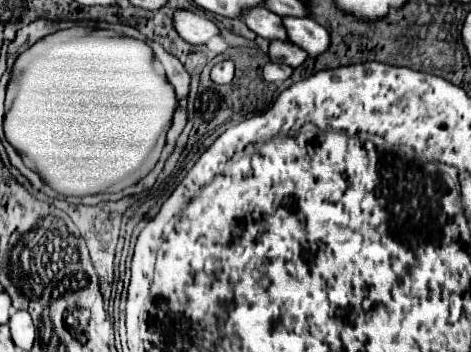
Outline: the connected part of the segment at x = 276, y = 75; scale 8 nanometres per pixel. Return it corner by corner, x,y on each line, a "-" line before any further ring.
269,62
265,68
263,68
263,78
267,82
283,82
291,76
293,68
291,66
285,66
285,64
273,64

